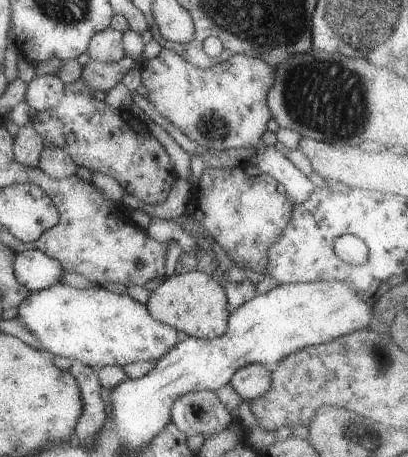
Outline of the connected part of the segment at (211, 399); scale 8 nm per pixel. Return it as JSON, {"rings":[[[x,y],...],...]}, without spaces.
{"rings":[[[190,391],[172,402],[169,417],[187,436],[211,436],[220,433],[231,421],[231,416],[213,391]]]}

